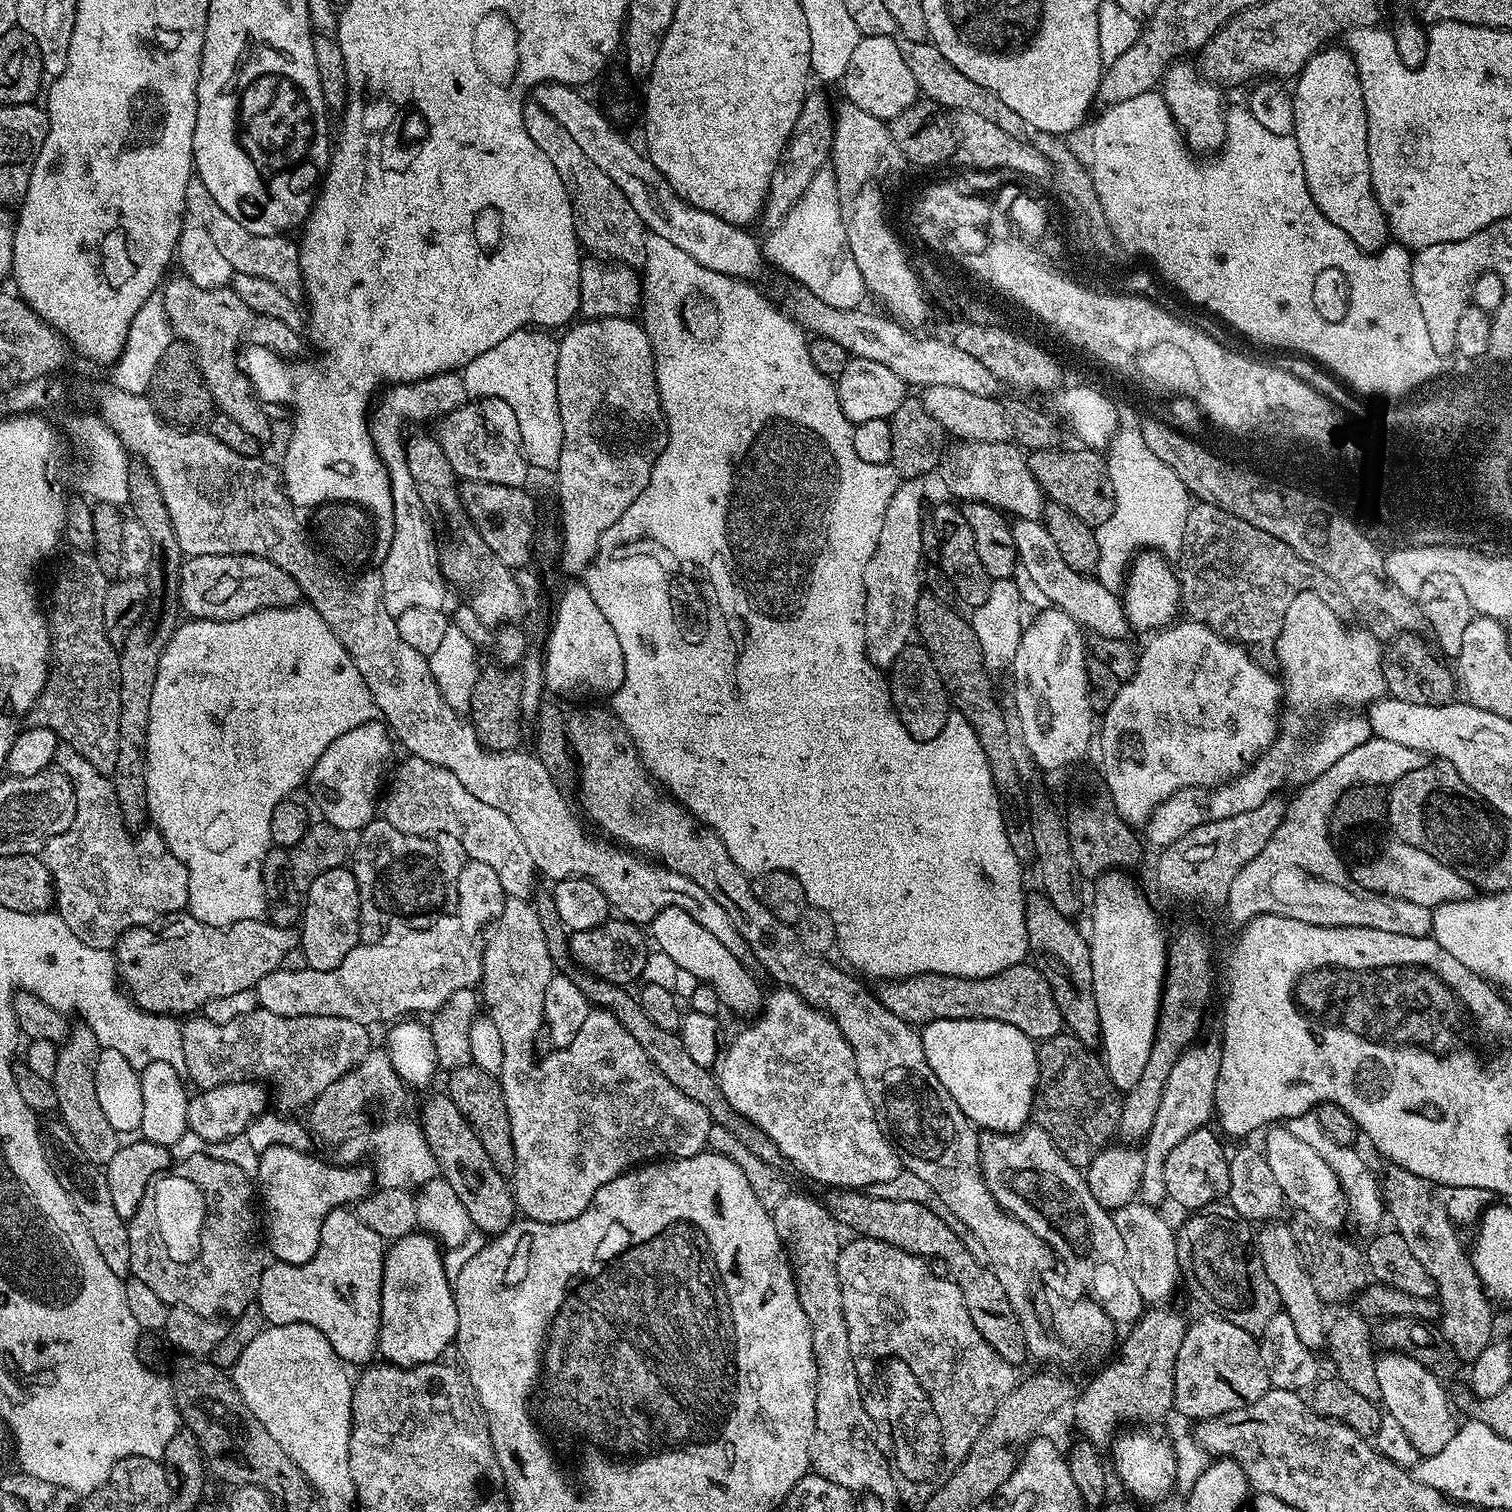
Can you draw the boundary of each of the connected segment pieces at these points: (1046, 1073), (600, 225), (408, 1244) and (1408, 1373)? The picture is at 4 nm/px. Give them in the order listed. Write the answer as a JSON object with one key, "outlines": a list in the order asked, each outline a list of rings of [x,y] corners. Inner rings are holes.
{"outlines":[[[[1071,1034],[1051,1036],[1037,1047],[1036,1057],[1038,1058],[1038,1078],[1036,1079],[1036,1093],[1032,1099],[1031,1119],[1054,1142],[1054,1146],[1064,1155],[1071,1164],[1077,1168],[1087,1169],[1090,1161],[1104,1148],[1109,1147],[1108,1140],[1117,1135],[1121,1120],[1121,1106],[1123,1097],[1112,1085],[1107,1070],[1104,1068],[1103,1059],[1096,1056],[1089,1045],[1084,1044],[1079,1038]]],[[[535,106],[525,107],[524,125],[526,134],[534,138],[538,150],[542,150],[542,154],[546,154],[550,162],[554,162],[554,170],[558,170],[558,178],[562,178],[562,186],[566,186],[566,194],[572,203],[572,217],[576,220],[576,239],[580,241],[583,251],[588,254],[599,254],[620,266],[643,265],[646,258],[646,242],[644,241],[646,229],[642,218],[638,218],[638,213],[634,211],[634,206],[630,206],[626,194],[622,194],[622,190],[618,190],[618,186],[614,186],[614,182],[610,182],[610,178],[606,178],[606,174],[602,174],[602,170],[598,170],[598,166],[594,166],[594,162],[590,162],[586,154],[582,154],[578,142],[574,142],[570,134],[566,134],[566,130],[558,126],[555,118],[546,114],[546,110]]],[[[423,1230],[391,1241],[385,1251],[380,1333],[376,1346],[387,1363],[400,1368],[434,1364],[455,1341],[458,1330],[456,1294],[453,1281],[444,1273],[443,1254],[436,1237]]],[[[1385,1351],[1377,1355],[1376,1364],[1381,1390],[1379,1403],[1383,1411],[1394,1416],[1422,1458],[1438,1454],[1438,1450],[1444,1449],[1450,1438],[1454,1438],[1458,1427],[1458,1420],[1452,1417],[1452,1408],[1448,1405],[1447,1394],[1444,1393],[1445,1381],[1435,1376],[1432,1369],[1427,1368],[1422,1362],[1401,1352]]]]}

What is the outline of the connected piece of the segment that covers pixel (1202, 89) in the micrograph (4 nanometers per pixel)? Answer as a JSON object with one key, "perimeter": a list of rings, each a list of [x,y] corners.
{"perimeter":[[[1176,62],[1169,67],[1162,81],[1162,95],[1176,127],[1183,134],[1187,147],[1193,151],[1208,151],[1216,154],[1224,147],[1224,137],[1228,135],[1226,103],[1219,87],[1205,78],[1199,67]]]}

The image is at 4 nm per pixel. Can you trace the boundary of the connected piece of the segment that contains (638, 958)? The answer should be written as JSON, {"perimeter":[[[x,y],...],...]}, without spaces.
{"perimeter":[[[609,918],[590,930],[571,933],[568,938],[568,956],[576,963],[577,969],[589,972],[600,980],[621,986],[632,986],[648,968],[647,943],[649,944],[649,941],[641,925],[631,924],[623,918]]]}

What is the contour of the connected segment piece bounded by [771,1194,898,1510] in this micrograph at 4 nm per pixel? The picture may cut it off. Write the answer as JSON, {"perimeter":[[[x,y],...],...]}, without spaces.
{"perimeter":[[[790,1194],[782,1198],[782,1202],[778,1202],[776,1208],[771,1209],[771,1214],[774,1226],[778,1230],[778,1238],[784,1243],[788,1263],[792,1265],[792,1275],[796,1277],[798,1302],[802,1302],[802,1311],[810,1322],[812,1353],[816,1363],[816,1421],[814,1438],[808,1451],[809,1467],[815,1475],[837,1482],[851,1492],[862,1490],[861,1492],[875,1496],[889,1510],[895,1509],[895,1504],[898,1504],[896,1483],[890,1474],[887,1457],[878,1447],[877,1441],[873,1439],[872,1417],[866,1414],[866,1406],[860,1393],[860,1379],[850,1358],[850,1334],[846,1326],[846,1314],[842,1314],[842,1294],[838,1286],[838,1254],[842,1247],[841,1229],[836,1219],[829,1214],[827,1207],[821,1201],[819,1204],[808,1196]]]}

